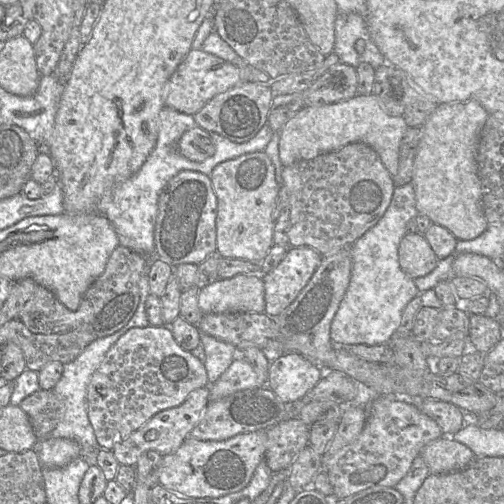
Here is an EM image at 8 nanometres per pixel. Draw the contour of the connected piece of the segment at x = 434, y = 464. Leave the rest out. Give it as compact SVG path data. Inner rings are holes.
M446 434L426 444L419 455L431 473L438 474L462 470L476 458L469 447Z

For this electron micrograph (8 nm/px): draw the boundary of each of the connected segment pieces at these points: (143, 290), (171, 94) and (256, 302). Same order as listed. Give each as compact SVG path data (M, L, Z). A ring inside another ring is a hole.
M148 275L142 276L139 282L140 301L137 310L130 321L119 331L112 335L97 339L90 343L84 351L72 362L63 364L63 373L57 384L51 389L64 404L64 415L49 438L66 438L75 441L81 449L81 457L96 464L96 453L100 450L93 427L88 417L87 391L93 373L100 366L106 353L116 341L132 328L145 328L149 326L146 315L146 300L150 295Z
M191 49L171 75L166 89L165 107L193 116L216 95L227 91L241 82L269 84L268 75L252 66L239 69L215 55L202 49Z
M258 273L238 274L200 289L198 305L203 314L263 313L264 284Z

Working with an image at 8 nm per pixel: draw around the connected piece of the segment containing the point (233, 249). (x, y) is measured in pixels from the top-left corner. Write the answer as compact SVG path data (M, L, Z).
M264 151L244 154L215 166L210 179L217 197L217 252L223 258L260 264L273 245L279 187L272 162Z

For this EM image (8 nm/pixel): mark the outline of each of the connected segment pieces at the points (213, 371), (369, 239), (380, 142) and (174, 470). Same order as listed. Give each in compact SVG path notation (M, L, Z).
M200 331L201 344L205 351L204 365L209 384L214 383L238 356L238 349L230 343L219 340Z
M412 183L396 186L383 217L349 247L351 277L331 322L330 338L333 344L344 347L352 344L379 345L391 341L405 306L420 293L414 280L400 268L398 259L400 242L407 234L407 223L417 215Z
M373 94L355 95L329 105L304 106L279 132L279 158L285 167L337 151L351 143L364 143L377 152L389 174L394 177L398 173L400 143L407 129L403 117L386 114Z
M266 431L238 434L224 441L201 441L188 437L174 452L161 459L159 484L179 495L217 498L244 489L258 464L264 460Z

